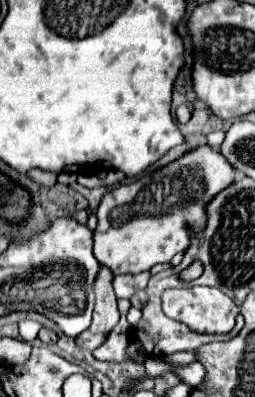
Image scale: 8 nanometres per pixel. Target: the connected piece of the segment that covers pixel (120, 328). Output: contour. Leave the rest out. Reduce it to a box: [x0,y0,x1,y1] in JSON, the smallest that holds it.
[92,300,132,362]

